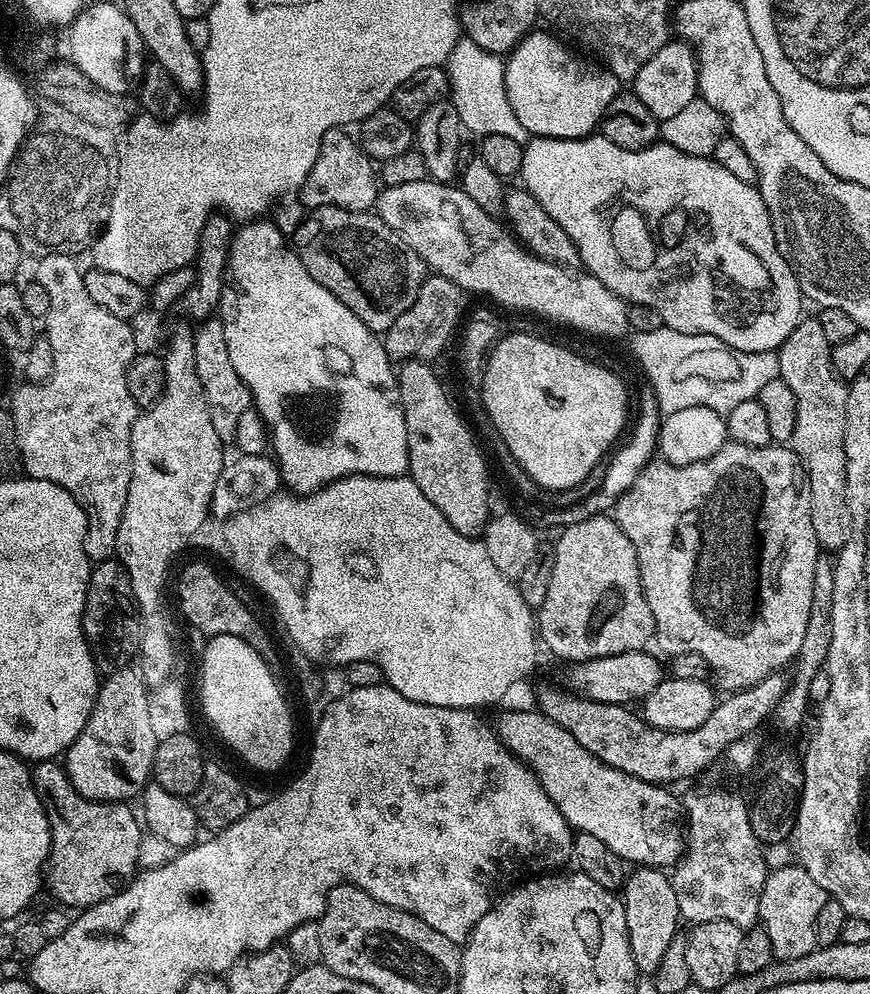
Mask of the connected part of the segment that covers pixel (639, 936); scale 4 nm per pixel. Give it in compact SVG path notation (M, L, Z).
M640 866L628 880L622 891L626 930L632 950L632 957L641 973L654 974L666 954L666 946L677 937L676 926L682 922L678 908L678 897L669 873L656 866Z

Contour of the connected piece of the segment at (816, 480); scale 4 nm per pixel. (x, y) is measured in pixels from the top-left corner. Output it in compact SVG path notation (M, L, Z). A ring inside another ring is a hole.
M816 318L801 319L800 325L791 332L786 338L786 342L780 345L778 349L780 360L779 379L786 382L786 386L790 386L790 394L794 394L796 399L796 433L791 438L790 444L796 453L796 457L800 460L800 465L804 467L804 473L808 476L808 485L810 486L810 518L814 522L814 534L816 541L820 543L821 549L825 553L834 554L844 545L848 537L848 511L846 510L846 450L844 449L844 431L846 430L846 394L848 393L848 384L841 380L840 375L834 370L832 365L832 345L826 340L825 331Z

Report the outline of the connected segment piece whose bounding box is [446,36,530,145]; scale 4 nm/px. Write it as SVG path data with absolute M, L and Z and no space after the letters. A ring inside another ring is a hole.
M469 36L457 39L446 61L449 78L450 100L458 110L461 125L476 136L503 134L514 138L514 142L526 144L530 134L518 116L514 114L505 94L504 62L496 54L478 46Z

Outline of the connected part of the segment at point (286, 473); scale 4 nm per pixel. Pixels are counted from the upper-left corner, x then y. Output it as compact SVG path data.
M248 222L245 228L240 228L236 232L236 237L232 236L230 240L230 247L228 249L228 264L227 271L230 273L230 280L236 283L236 288L232 286L225 287L223 291L223 304L219 309L219 319L224 322L224 341L228 347L228 361L234 366L234 370L242 378L242 382L252 392L252 402L257 412L260 413L261 419L270 429L270 448L274 453L275 459L279 463L280 474L285 485L289 484L293 488L291 491L296 494L311 494L324 487L326 482L333 480L339 480L342 476L402 476L408 471L408 435L406 434L406 418L404 417L404 411L400 405L400 386L398 383L397 373L394 371L393 361L389 360L381 337L375 332L371 332L352 311L347 308L342 301L335 296L330 290L326 290L324 286L312 277L306 270L306 266L300 260L300 257L295 247L290 246L289 241L286 239L285 233L281 231L275 223L272 224L260 224L264 222Z

